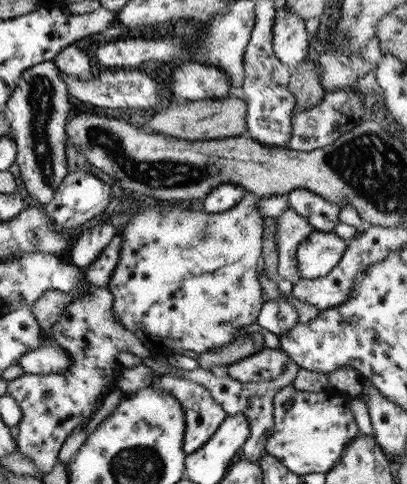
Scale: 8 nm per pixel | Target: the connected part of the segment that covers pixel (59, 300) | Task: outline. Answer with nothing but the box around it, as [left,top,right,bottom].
[33,289,73,331]

